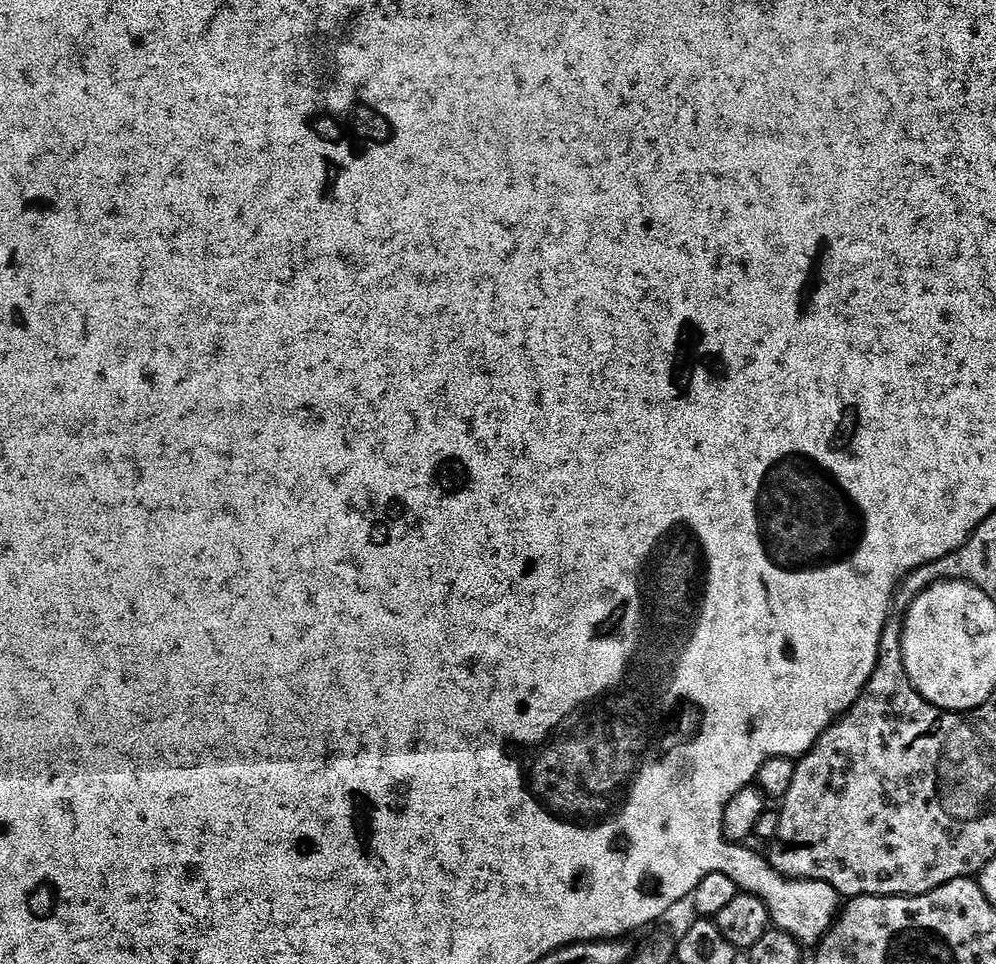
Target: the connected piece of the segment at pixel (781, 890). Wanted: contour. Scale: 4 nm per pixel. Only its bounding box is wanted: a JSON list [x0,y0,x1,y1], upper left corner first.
[730,846,842,945]

